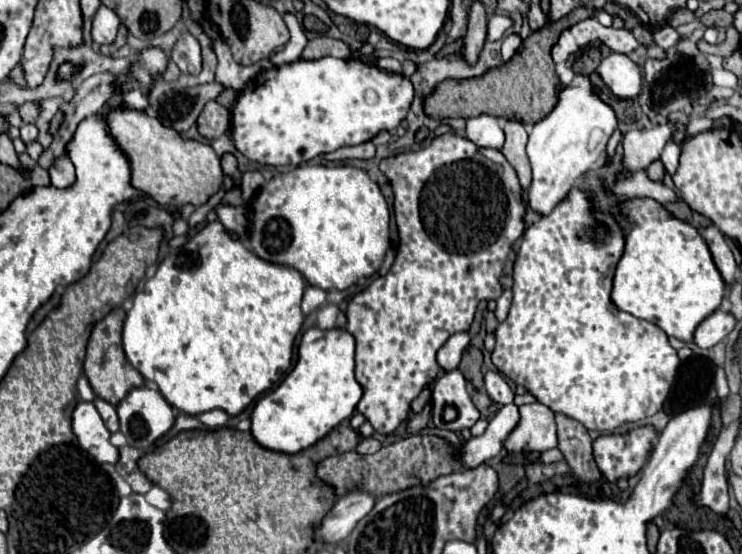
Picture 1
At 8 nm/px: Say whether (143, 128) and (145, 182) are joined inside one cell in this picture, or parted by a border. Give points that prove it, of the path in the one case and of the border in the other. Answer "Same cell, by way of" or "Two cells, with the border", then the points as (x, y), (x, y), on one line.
Same cell, by way of (151, 155)

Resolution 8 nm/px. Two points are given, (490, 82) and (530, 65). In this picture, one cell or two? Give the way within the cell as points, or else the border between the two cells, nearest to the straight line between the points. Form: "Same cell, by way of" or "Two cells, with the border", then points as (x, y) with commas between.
Same cell, by way of (511, 77)

